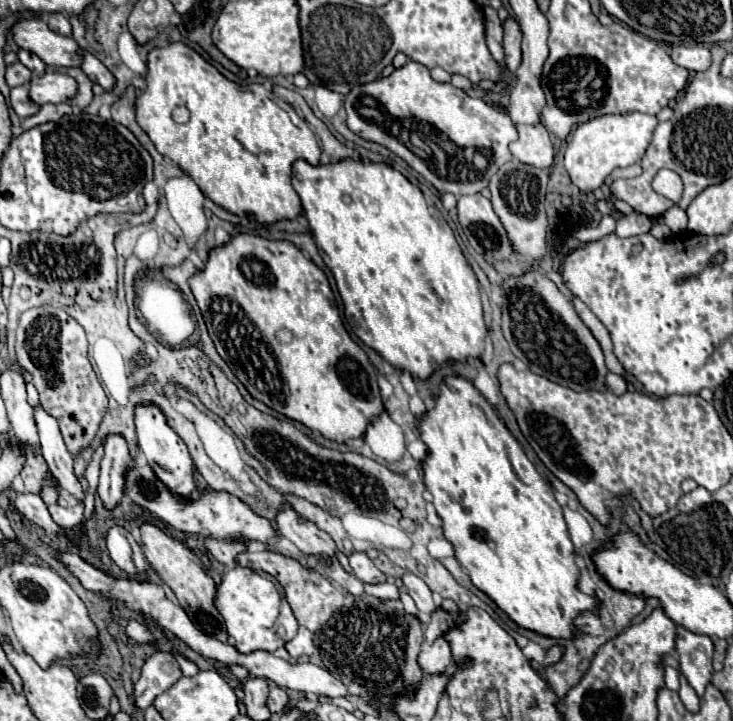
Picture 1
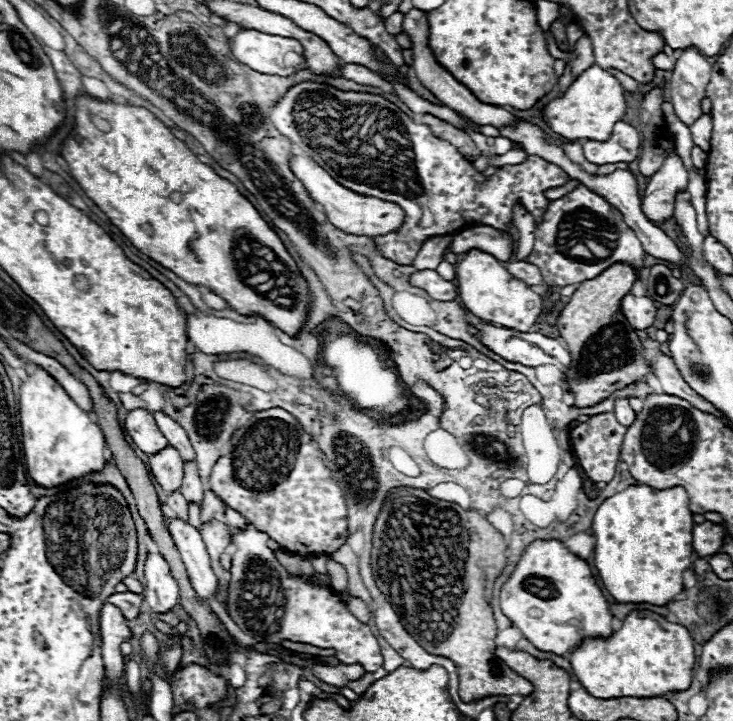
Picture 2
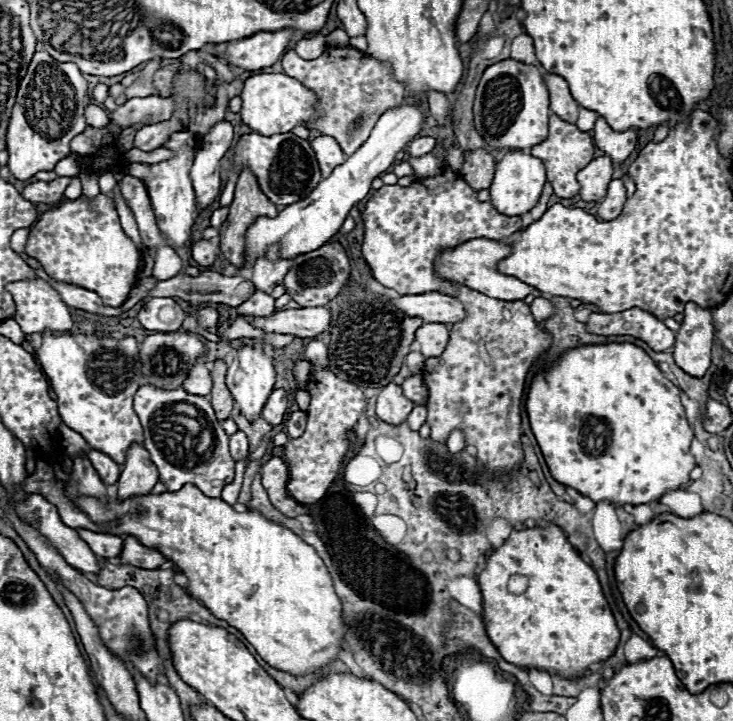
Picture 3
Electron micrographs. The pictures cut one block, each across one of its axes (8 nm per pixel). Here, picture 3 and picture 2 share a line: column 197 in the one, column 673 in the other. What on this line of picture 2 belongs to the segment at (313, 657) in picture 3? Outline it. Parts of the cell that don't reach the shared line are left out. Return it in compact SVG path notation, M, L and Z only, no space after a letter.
M646 484L628 486L622 492L606 498L592 522L592 532L596 538L594 546L594 566L602 578L604 588L618 602L650 602L656 606L664 606L674 600L682 588L682 572L692 562L692 512L688 508L688 494L682 486L674 486L668 490L656 490Z

